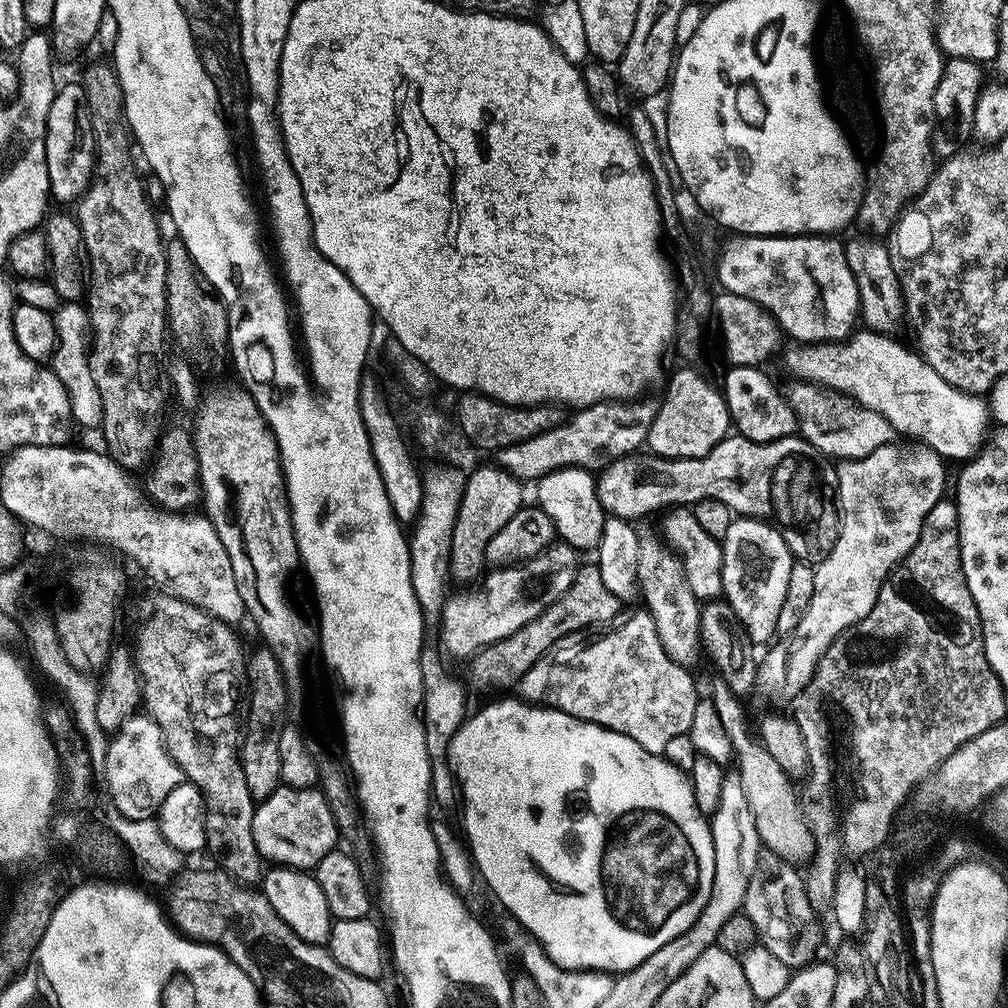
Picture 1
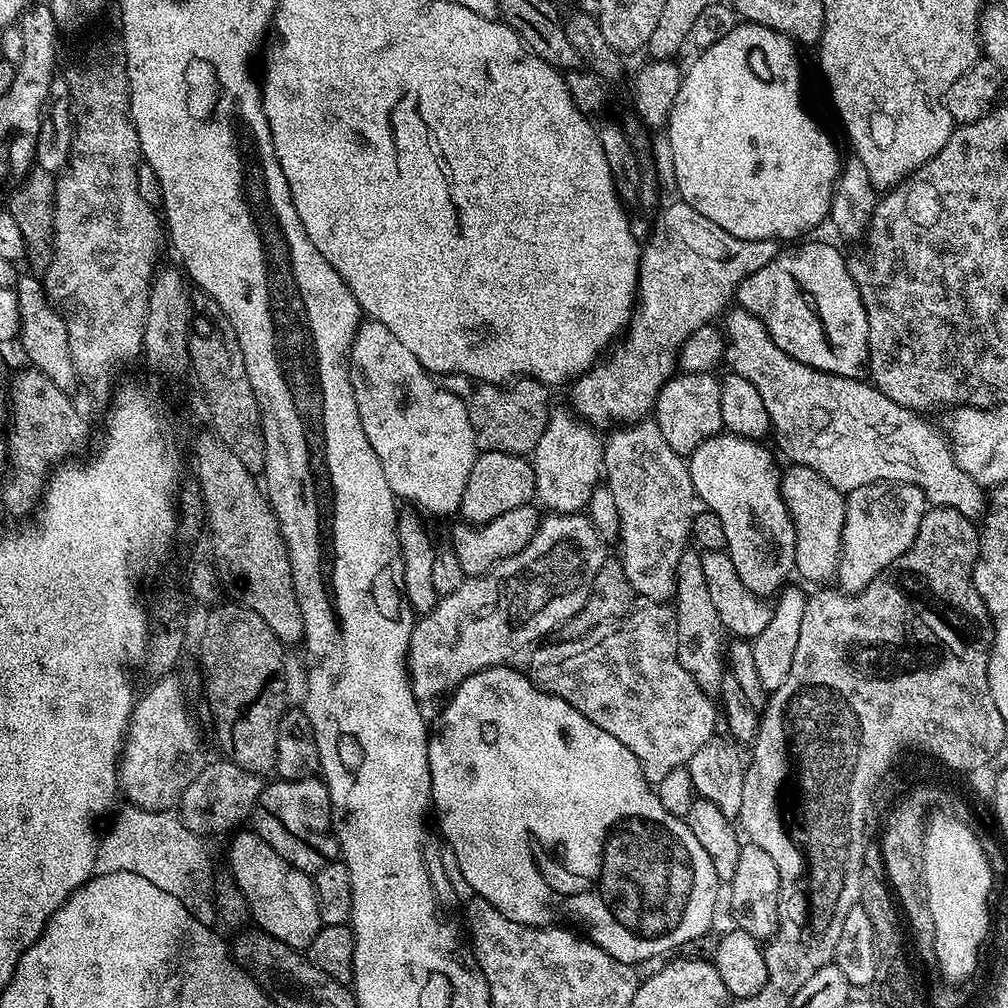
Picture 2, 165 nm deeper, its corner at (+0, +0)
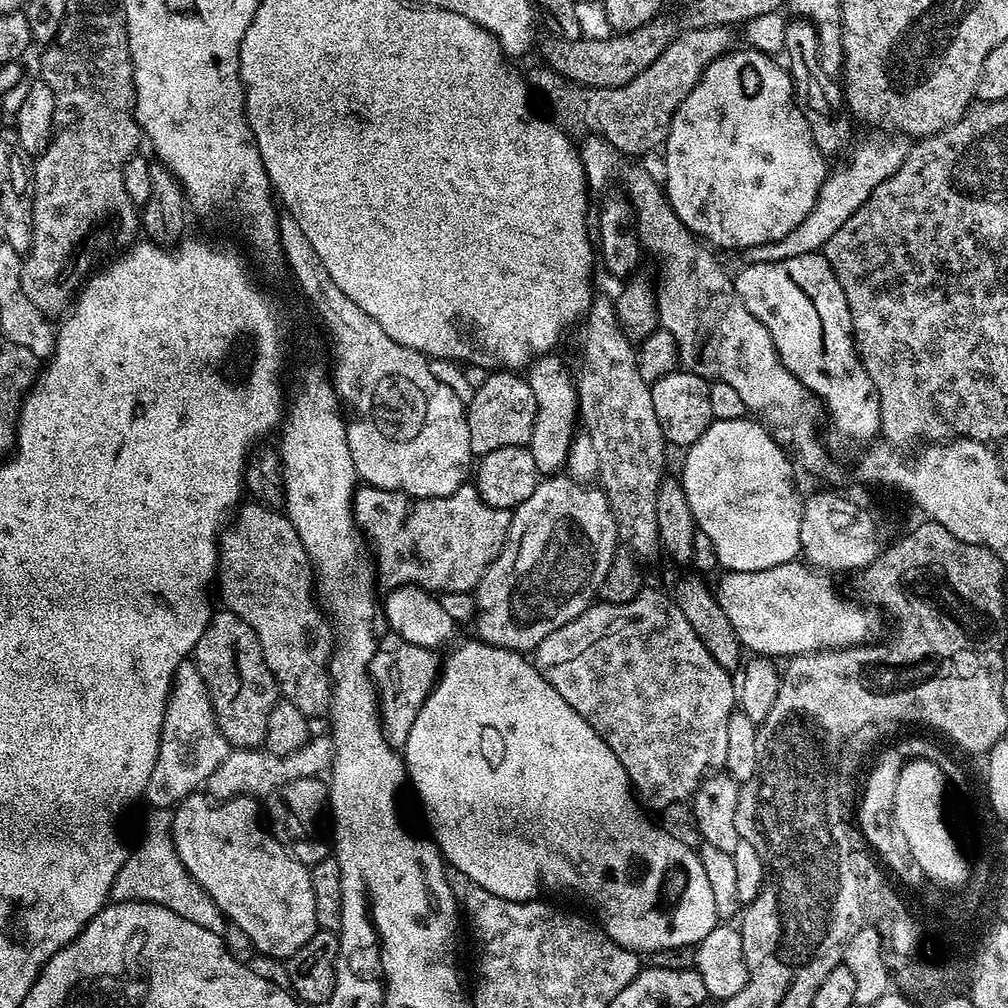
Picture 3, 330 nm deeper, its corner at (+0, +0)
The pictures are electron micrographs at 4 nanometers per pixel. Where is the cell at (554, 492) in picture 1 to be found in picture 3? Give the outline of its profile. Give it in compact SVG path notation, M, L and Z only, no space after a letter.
M552 352L537 357L529 364L526 379L534 390L536 402L536 421L527 448L534 457L537 471L548 476L561 471L567 463L569 446L576 434L574 420L577 421L579 415L579 396L573 375L570 376L563 362Z

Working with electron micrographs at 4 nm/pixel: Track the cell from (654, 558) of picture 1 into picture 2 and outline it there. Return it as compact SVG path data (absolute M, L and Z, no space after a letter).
M652 418L613 427L607 436L603 441L602 476L610 494L614 494L614 506L618 506L619 555L626 578L630 578L637 597L648 602L671 601L676 594L678 558L686 551L684 543L689 543L692 530L688 504L698 500L685 457L666 446L662 430Z

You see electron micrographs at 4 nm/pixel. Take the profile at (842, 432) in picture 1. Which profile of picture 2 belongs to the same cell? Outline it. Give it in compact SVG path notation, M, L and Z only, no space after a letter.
M736 306L731 309L723 317L724 326L722 325L723 339L726 341L724 344L723 363L736 372L740 376L744 376L747 380L754 384L758 394L762 394L762 403L766 406L766 414L770 414L770 422L772 423L772 432L774 436L784 443L784 452L789 456L789 461L792 464L801 464L810 470L814 470L818 474L822 474L822 478L826 478L826 482L830 482L834 487L840 489L841 492L847 494L853 488L858 486L866 486L867 484L878 484L881 482L895 482L898 484L917 484L924 492L925 501L929 505L938 508L953 508L962 513L963 516L969 518L983 517L986 511L986 492L981 488L978 482L974 482L974 478L970 478L970 474L966 474L966 470L962 470L956 464L956 459L952 453L952 445L948 443L948 437L943 431L940 432L932 424L927 424L923 420L923 415L917 414L913 409L903 408L898 406L898 402L894 402L890 398L886 398L886 394L882 394L880 389L873 386L871 383L865 382L863 379L857 378L851 380L845 376L835 376L829 372L820 372L816 368L806 366L802 362L798 362L794 358L790 358L785 352L782 351L775 342L772 341L772 336L768 332L767 326L758 319L754 314L750 314L745 308Z

